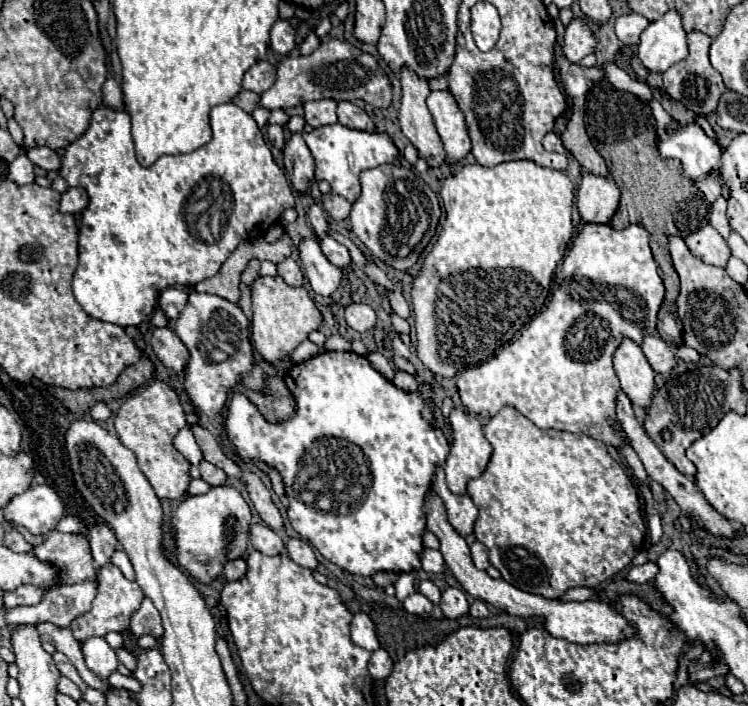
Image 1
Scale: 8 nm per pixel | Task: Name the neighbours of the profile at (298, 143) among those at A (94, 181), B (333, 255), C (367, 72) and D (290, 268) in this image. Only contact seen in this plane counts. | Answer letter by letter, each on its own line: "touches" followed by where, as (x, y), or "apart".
A: touches (289, 182)
B: apart
C: apart
D: apart

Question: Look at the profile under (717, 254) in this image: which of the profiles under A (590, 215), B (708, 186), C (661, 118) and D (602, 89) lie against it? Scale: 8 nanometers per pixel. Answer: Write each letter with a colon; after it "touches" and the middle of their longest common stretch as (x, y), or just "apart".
A: apart
B: apart
C: apart
D: touches (696, 231)

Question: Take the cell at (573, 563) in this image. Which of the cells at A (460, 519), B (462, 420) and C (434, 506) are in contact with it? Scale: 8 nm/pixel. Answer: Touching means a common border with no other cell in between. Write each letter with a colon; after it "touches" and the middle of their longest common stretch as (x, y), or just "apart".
A: touches (475, 507)
B: touches (489, 458)
C: touches (527, 591)

